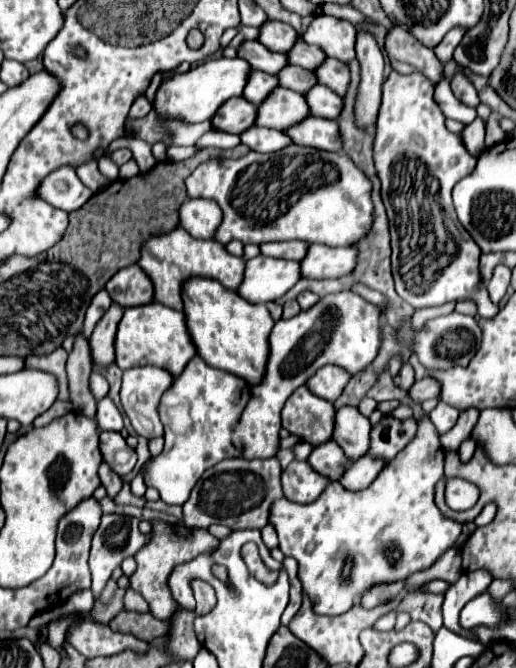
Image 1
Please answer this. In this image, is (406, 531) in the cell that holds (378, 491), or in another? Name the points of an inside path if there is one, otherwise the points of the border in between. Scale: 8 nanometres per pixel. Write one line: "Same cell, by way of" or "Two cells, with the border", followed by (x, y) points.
Same cell, by way of (400, 509)

